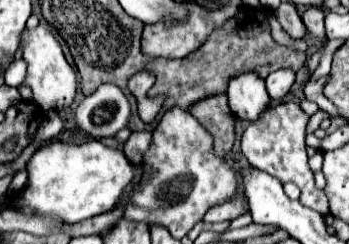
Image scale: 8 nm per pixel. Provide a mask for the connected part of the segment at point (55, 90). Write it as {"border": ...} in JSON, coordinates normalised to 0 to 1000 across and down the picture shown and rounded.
{"border":[[[109,102],[103,119],[63,135],[63,184],[69,184],[63,225],[80,258],[80,307],[69,340],[92,357],[95,410],[103,430],[126,451],[123,459],[178,455],[201,439],[218,398],[218,299],[195,266],[160,152],[126,102]]]}

